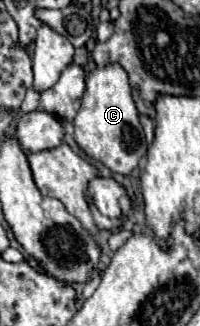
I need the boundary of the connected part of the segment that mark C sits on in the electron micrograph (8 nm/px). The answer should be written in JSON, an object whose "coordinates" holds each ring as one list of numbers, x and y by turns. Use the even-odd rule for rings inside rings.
{"coordinates":[[120,63,98,67,86,77,82,105,74,117,74,139,86,155,102,161,110,171,130,175,140,167,140,161,146,155,146,139,132,101,128,75]]}

